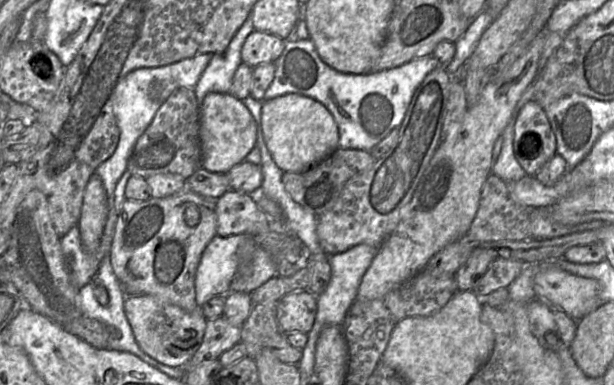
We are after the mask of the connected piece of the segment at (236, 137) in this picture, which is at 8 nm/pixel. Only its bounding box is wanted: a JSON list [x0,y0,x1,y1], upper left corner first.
[199,93,257,173]

